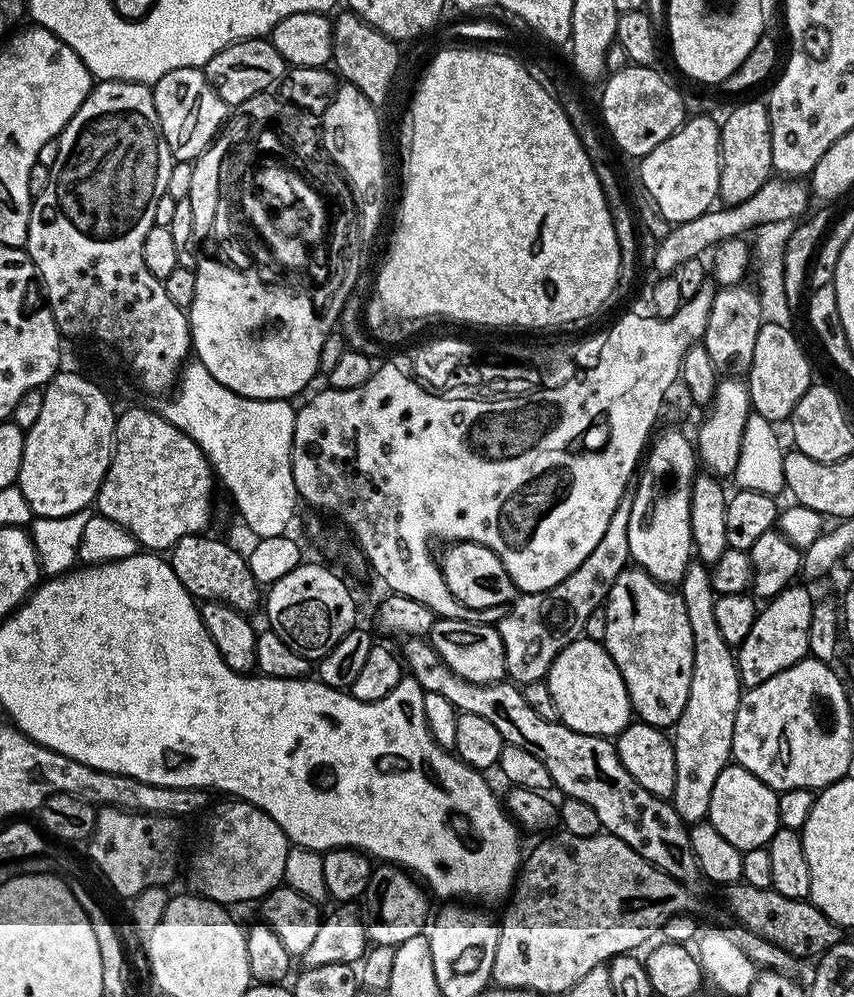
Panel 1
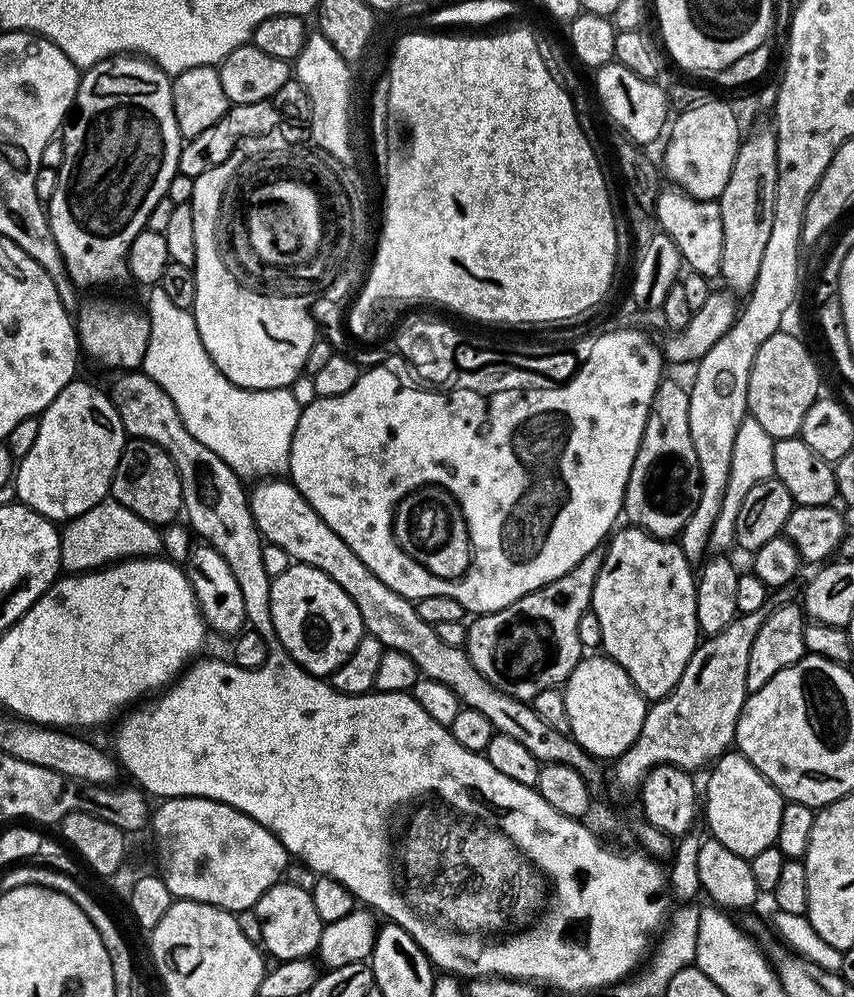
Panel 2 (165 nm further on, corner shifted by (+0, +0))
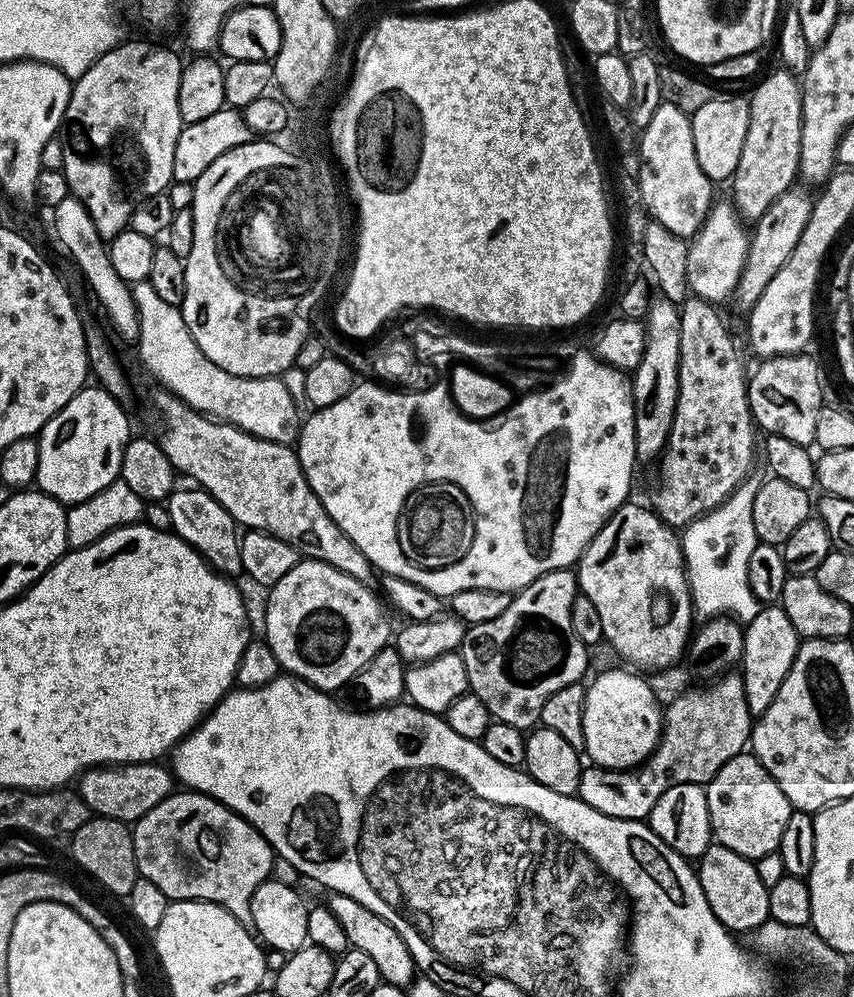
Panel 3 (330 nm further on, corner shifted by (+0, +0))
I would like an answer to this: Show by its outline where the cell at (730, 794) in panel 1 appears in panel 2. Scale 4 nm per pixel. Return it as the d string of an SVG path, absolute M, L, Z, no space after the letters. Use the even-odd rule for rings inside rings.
M738 750L725 752L710 771L708 785L702 788L702 816L708 819L711 839L745 858L773 847L786 803L780 791Z

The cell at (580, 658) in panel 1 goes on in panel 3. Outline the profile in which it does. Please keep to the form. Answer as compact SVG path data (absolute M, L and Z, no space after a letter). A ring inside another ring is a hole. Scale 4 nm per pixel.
M608 668L600 672L584 690L584 713L582 714L583 751L593 765L613 770L635 768L651 756L660 740L660 730L664 726L662 704L656 701L656 692L635 671L624 668Z

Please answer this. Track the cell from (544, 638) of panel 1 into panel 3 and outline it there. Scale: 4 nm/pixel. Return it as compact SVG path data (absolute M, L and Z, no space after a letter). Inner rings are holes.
M559 568L550 574L542 574L542 578L530 582L530 586L526 586L521 592L515 593L510 602L510 606L506 606L505 612L503 614L498 614L498 618L494 618L490 622L471 625L471 627L465 631L458 651L462 658L462 662L466 662L468 687L475 696L482 698L482 703L486 705L486 710L490 710L493 721L509 724L510 726L514 726L521 730L531 729L533 725L539 721L542 706L546 702L546 698L550 698L550 694L554 694L554 690L562 690L562 686L578 684L585 679L583 676L584 671L588 668L589 649L578 638L578 634L574 634L574 626L570 626L570 606L574 602L576 595L578 595L578 581L575 571L573 571L572 568Z

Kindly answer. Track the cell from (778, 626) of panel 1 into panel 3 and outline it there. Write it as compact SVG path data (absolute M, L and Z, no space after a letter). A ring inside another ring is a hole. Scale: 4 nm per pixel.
M779 606L761 607L759 614L747 621L744 628L742 675L746 690L746 706L752 711L753 717L761 716L766 706L774 702L774 694L778 694L778 686L782 686L801 643L801 636L794 630L790 618L786 618L783 608Z

